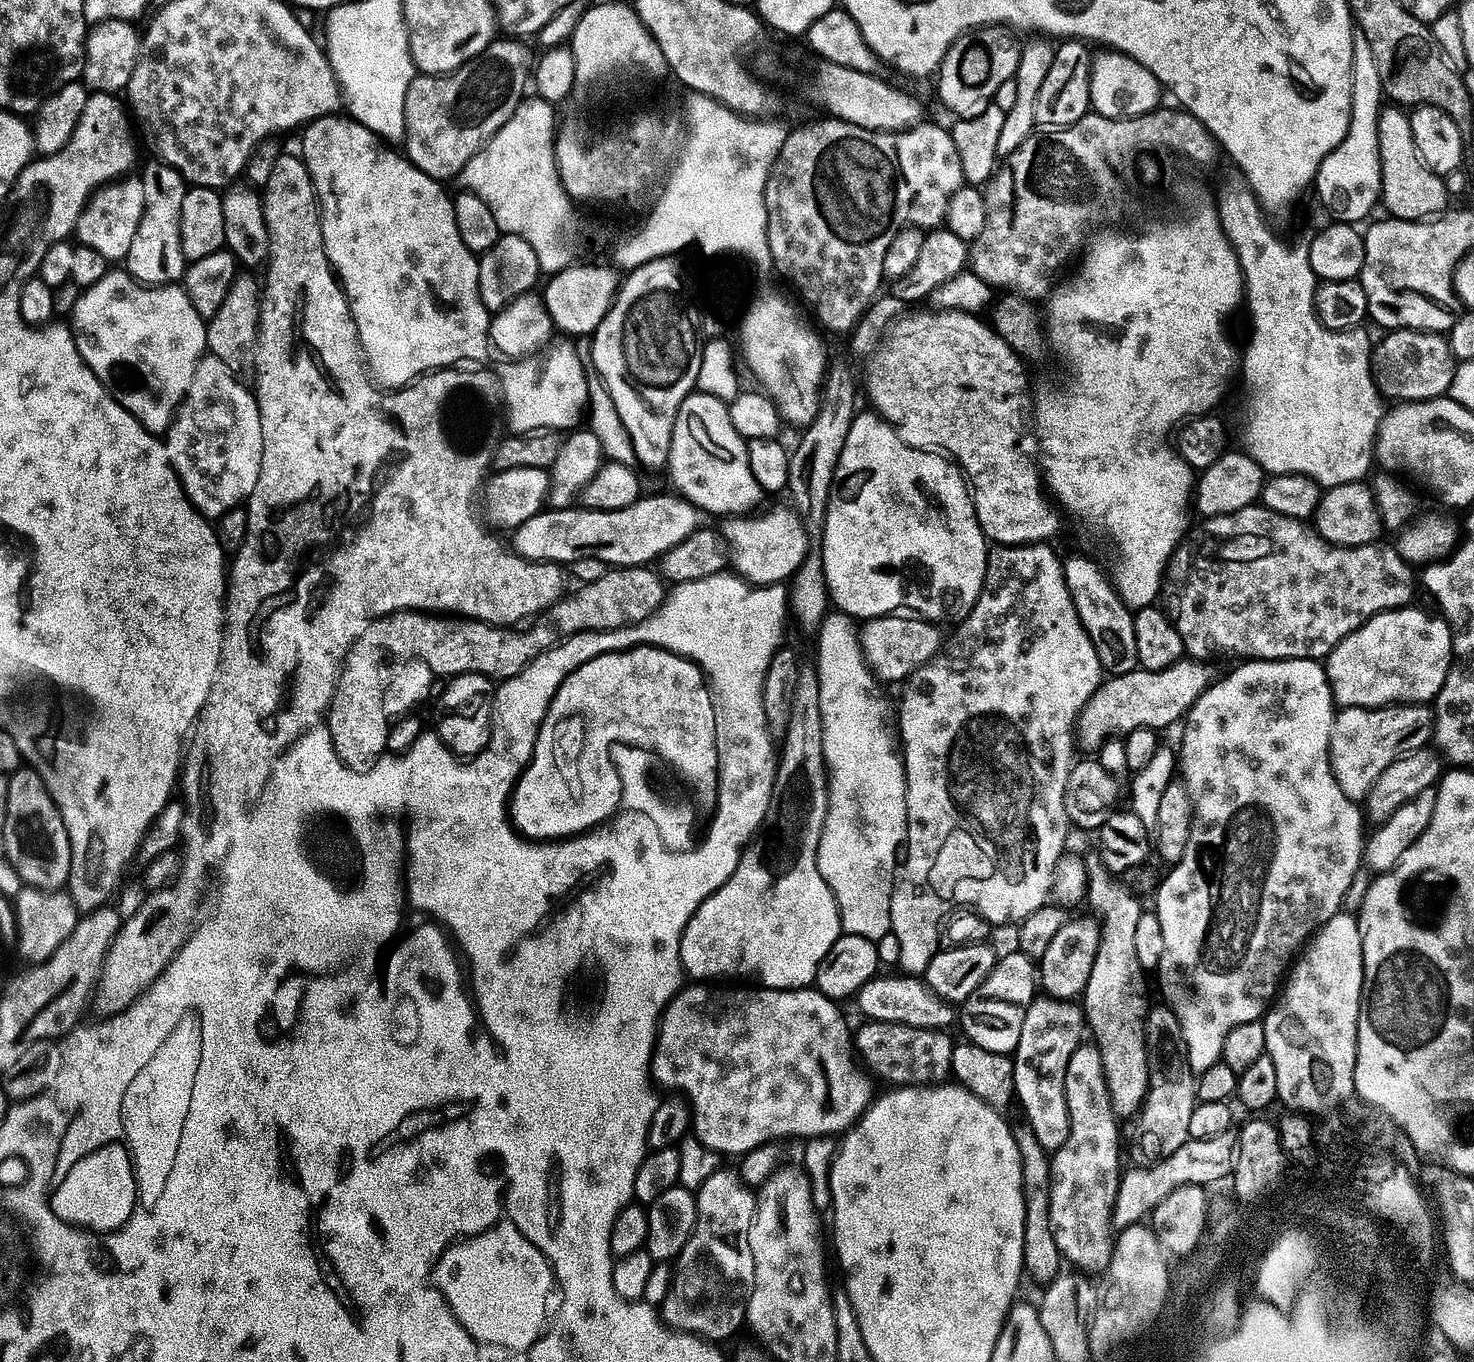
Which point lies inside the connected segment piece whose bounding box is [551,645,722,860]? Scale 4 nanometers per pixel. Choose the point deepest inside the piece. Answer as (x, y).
(646, 697)

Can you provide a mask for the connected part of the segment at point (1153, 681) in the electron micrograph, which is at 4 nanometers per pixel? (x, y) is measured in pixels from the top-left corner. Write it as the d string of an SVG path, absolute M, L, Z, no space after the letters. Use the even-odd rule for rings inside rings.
M1185 658L1161 672L1137 670L1125 676L1112 676L1105 679L1080 715L1078 721L1079 747L1083 751L1084 748L1088 751L1085 753L1096 754L1109 740L1119 737L1121 734L1129 734L1140 728L1162 730L1162 728L1170 727L1171 724L1178 723L1177 725L1179 725L1187 717L1192 707L1196 705L1201 694L1213 683L1214 676L1208 673L1208 668L1207 663Z

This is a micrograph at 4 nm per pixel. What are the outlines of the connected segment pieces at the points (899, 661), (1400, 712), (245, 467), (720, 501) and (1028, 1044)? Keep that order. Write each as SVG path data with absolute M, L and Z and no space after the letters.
M916 616L876 617L867 621L860 630L860 644L863 646L864 658L872 673L881 682L905 683L921 666L931 661L946 644L941 625Z
M1392 704L1384 708L1344 708L1337 711L1332 731L1332 769L1342 794L1364 802L1372 787L1403 756L1429 747L1436 731L1433 709L1423 704Z
M205 355L204 359L198 362L198 370L194 370L194 382L190 382L190 390L163 437L170 466L174 474L178 474L190 502L212 522L219 521L221 516L248 501L262 474L264 443L260 404L256 400L255 391L249 385L247 388L240 379L230 366L223 364L216 356Z
M697 390L679 408L674 428L668 475L681 497L703 513L719 518L749 515L764 498L749 460L749 443L734 429L730 406Z
M1037 998L1026 1014L1026 1023L1022 1025L1022 1042L1018 1042L1018 1050L1014 1054L1016 1069L1014 1084L1020 1106L1024 1106L1023 1116L1031 1125L1034 1134L1038 1134L1038 1142L1049 1152L1055 1154L1070 1137L1071 1116L1067 1104L1067 1070L1074 1054L1086 1040L1086 1017L1083 1007L1071 1000L1053 1000Z

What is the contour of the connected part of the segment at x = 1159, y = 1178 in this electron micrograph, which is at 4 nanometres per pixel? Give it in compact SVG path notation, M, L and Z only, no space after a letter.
M1229 1133L1210 1140L1189 1140L1186 1146L1172 1154L1170 1158L1155 1163L1154 1168L1128 1169L1121 1175L1119 1192L1114 1206L1115 1229L1123 1230L1145 1221L1155 1209L1180 1187L1209 1187L1235 1172L1236 1148L1230 1144Z

